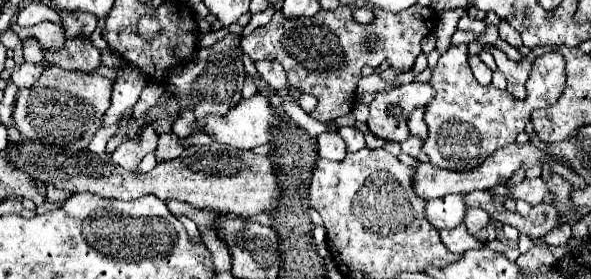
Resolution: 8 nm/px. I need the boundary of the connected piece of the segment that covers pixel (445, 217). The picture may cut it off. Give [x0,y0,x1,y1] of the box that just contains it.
[426,195,468,231]

